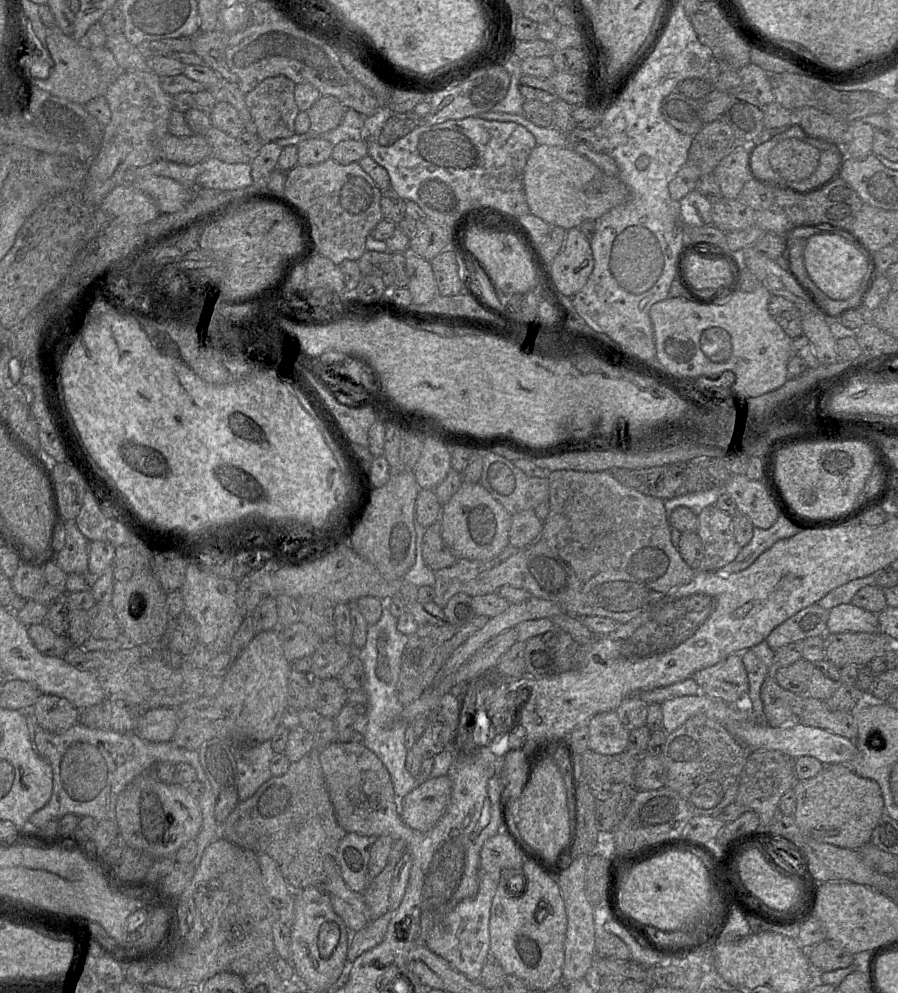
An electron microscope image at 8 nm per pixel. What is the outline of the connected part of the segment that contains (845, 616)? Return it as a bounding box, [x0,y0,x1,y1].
[828,603,881,633]

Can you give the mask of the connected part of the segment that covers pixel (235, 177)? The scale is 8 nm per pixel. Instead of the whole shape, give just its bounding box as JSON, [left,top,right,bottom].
[195,156,253,190]

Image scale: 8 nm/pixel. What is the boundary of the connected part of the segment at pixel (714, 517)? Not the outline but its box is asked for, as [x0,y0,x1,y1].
[696,505,741,571]

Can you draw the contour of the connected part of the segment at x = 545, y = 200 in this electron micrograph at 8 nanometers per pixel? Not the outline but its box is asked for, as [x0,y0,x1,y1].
[523,145,628,230]

